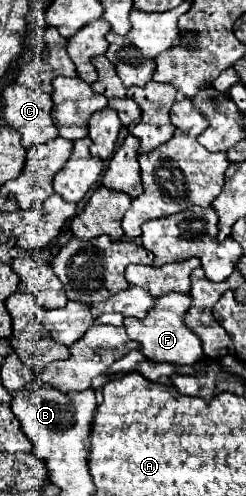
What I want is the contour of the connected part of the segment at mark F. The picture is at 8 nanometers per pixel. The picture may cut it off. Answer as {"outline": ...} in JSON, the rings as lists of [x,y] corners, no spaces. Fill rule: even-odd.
{"outline":[[[170,292],[162,298],[158,298],[158,304],[154,306],[154,310],[148,312],[146,318],[126,318],[124,320],[124,328],[130,336],[130,340],[138,342],[142,346],[142,354],[150,360],[150,362],[170,362],[170,364],[196,364],[198,360],[204,358],[204,350],[202,350],[202,340],[190,332],[190,328],[186,326],[186,314],[188,308],[192,304],[192,296],[190,294],[182,294],[182,292]]]}

